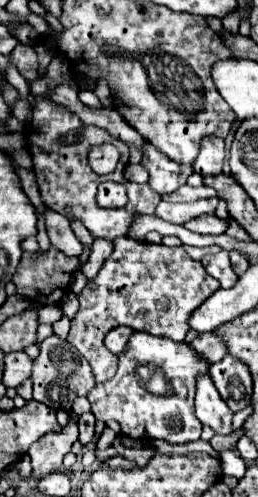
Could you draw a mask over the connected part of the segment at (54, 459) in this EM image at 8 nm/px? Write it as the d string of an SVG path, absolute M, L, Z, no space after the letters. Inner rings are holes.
M68 422L66 428L60 432L50 432L50 436L42 436L42 440L34 442L28 450L32 458L32 476L40 478L52 472L62 470L62 458L70 452L72 442L78 438L78 426Z

